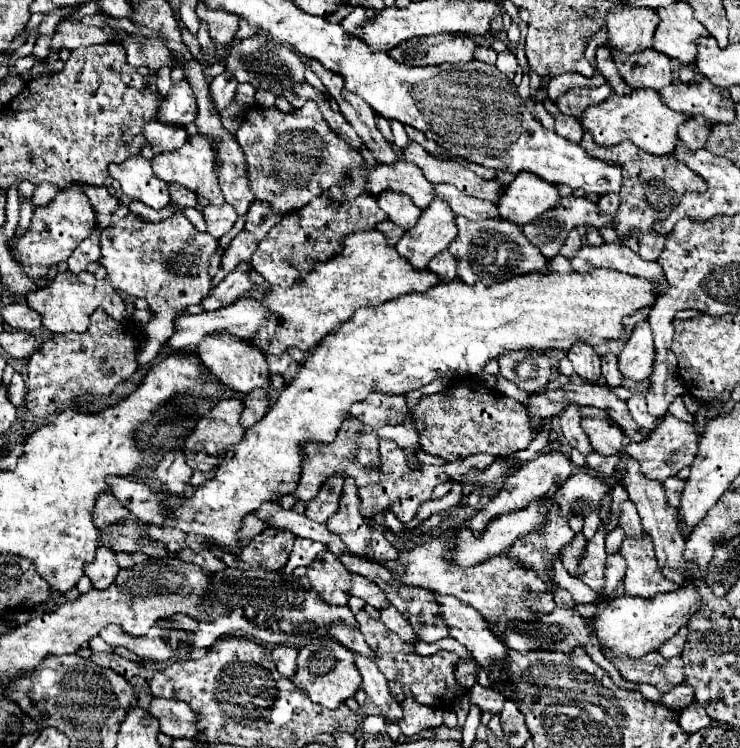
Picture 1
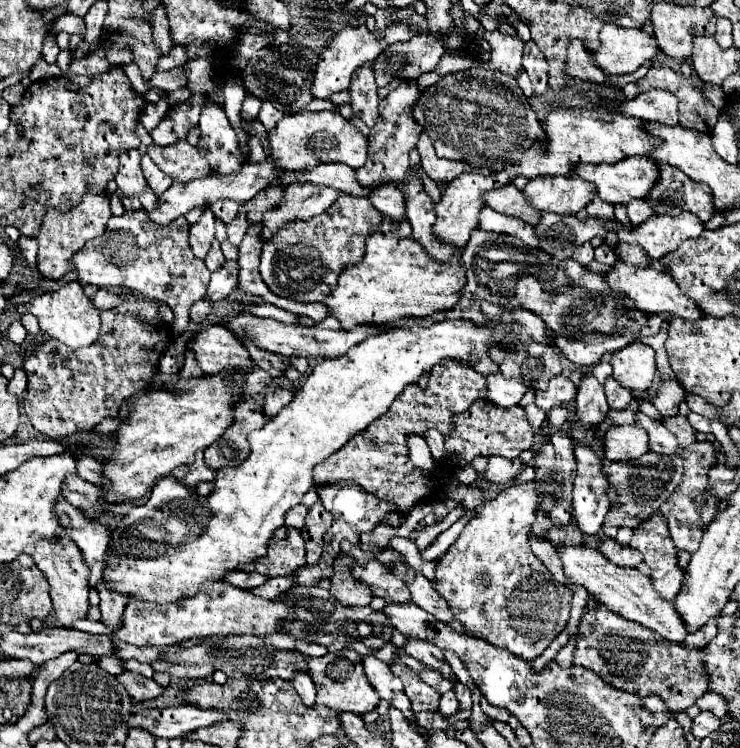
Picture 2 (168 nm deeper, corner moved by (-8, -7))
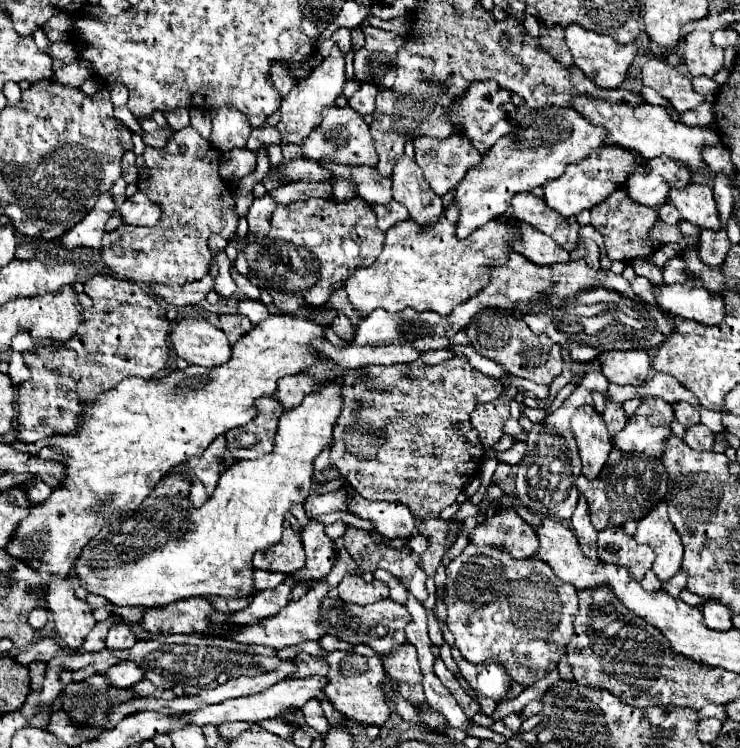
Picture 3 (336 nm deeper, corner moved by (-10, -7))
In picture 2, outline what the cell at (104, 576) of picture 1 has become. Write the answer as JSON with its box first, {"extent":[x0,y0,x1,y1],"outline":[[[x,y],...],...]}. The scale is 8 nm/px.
{"extent":[98,581,126,629],"outline":[[[100,581],[98,583],[98,593],[100,593],[100,611],[102,611],[102,623],[106,623],[110,629],[122,627],[122,615],[126,609],[126,597],[106,589],[106,585]]]}

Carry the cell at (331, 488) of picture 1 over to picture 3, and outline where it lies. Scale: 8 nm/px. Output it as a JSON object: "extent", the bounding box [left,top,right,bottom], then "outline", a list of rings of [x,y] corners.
{"extent":[296,519,336,581],"outline":[[[316,519],[308,521],[308,525],[302,529],[302,543],[306,549],[306,565],[296,573],[296,579],[314,581],[326,577],[336,559],[332,539],[324,533],[324,523]]]}

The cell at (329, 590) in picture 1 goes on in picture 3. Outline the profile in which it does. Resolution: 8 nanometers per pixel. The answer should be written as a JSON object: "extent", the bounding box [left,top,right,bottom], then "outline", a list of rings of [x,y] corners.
{"extent":[338,573,388,605],"outline":[[[346,573],[338,585],[338,593],[340,593],[340,599],[346,603],[370,605],[388,597],[388,585],[378,579],[366,583],[360,575]]]}

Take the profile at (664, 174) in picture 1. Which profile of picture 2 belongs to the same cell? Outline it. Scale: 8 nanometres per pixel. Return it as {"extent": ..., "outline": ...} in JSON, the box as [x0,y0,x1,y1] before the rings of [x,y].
{"extent":[646,165,714,221],"outline":[[[672,165],[660,167],[660,181],[650,191],[646,203],[654,207],[658,215],[678,215],[682,211],[690,211],[702,221],[708,221],[714,215],[710,187],[688,179]]]}

